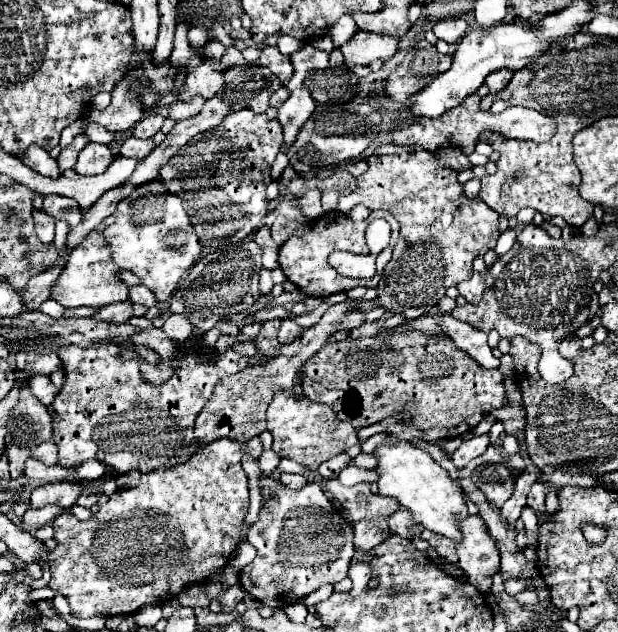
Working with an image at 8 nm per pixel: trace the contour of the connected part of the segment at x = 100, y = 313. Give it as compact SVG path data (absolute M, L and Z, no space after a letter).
M119 302L119 304L107 304L107 308L99 308L91 318L105 320L111 324L123 324L131 318L131 302Z

